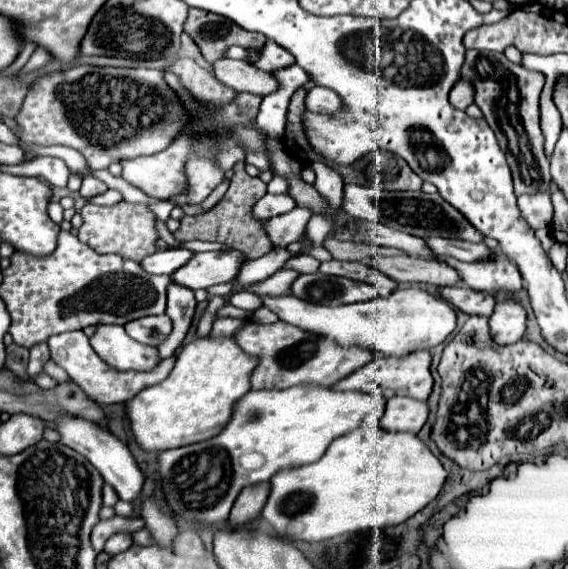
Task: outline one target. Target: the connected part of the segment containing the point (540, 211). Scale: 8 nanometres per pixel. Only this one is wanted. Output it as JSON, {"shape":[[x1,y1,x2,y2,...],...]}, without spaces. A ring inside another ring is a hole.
{"shape":[[524,194,518,198,518,208,522,218,534,228,548,228,552,220,550,194]]}

